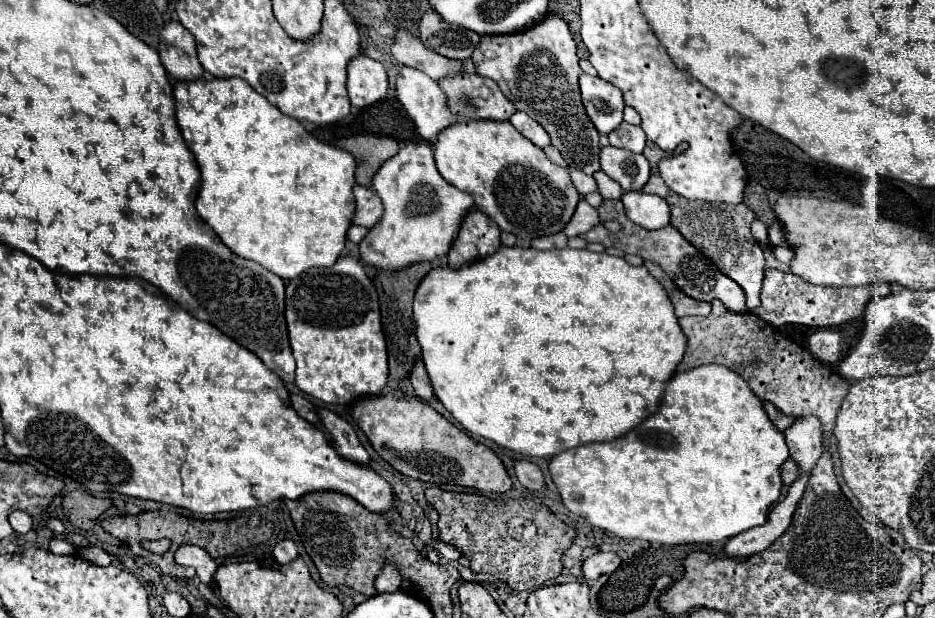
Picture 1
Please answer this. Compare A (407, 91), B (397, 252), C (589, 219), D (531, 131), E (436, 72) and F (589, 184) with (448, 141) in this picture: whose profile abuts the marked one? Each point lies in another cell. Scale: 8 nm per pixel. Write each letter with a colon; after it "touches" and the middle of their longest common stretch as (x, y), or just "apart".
A: touches (441, 130)
B: touches (447, 181)
C: touches (572, 214)
D: touches (523, 135)
E: apart
F: touches (573, 184)

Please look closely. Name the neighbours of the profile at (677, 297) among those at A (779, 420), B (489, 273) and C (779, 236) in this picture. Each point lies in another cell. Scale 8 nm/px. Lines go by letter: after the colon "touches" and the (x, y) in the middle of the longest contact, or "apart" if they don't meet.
A: apart
B: touches (663, 289)
C: apart

